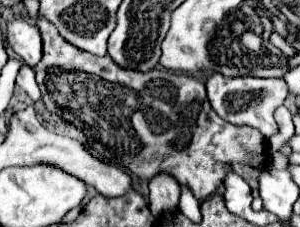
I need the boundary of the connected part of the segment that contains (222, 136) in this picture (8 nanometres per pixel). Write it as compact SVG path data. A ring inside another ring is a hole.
M37 19L37 25L43 37L43 57L35 65L41 101L49 113L59 115L63 121L85 133L85 147L97 159L129 169L133 175L147 181L151 179L151 175L167 171L167 175L175 175L181 187L191 189L191 193L199 201L215 193L223 185L225 175L231 171L247 181L253 197L259 195L258 178L267 167L265 137L251 127L235 127L219 119L207 101L205 85L201 81L183 73L169 73L167 69L153 69L149 73L121 69L111 61L109 55L95 57L73 47L57 33L57 29L49 21Z

